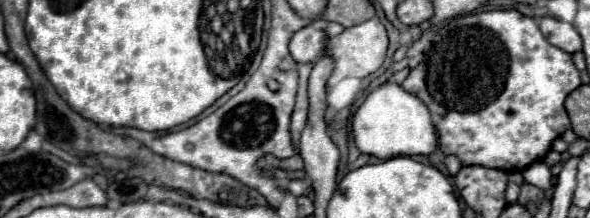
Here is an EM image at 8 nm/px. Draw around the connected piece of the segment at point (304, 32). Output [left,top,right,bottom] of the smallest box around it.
[289,25,327,63]

